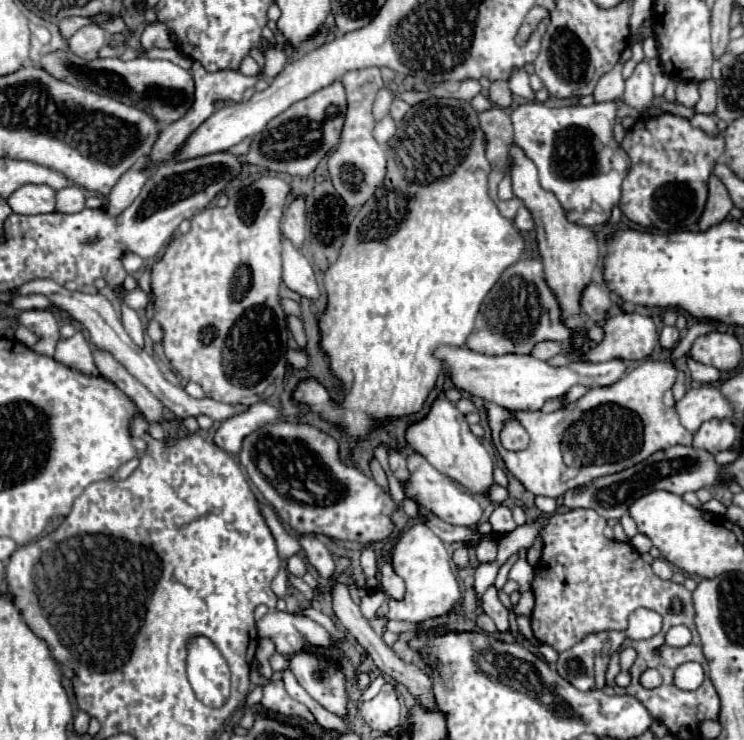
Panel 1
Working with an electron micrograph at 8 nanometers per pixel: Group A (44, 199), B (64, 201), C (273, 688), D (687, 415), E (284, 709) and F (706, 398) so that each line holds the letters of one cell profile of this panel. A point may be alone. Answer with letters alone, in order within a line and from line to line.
A
B
C E
D F

